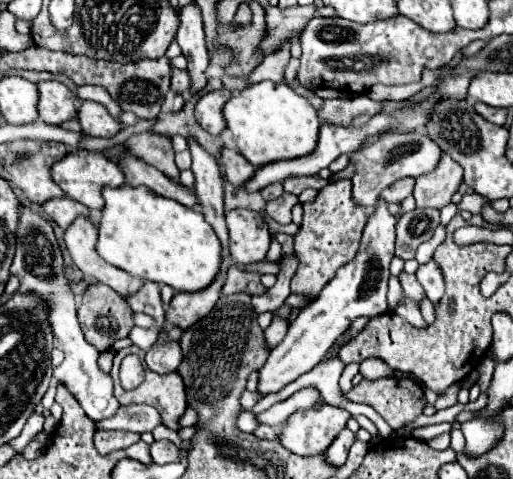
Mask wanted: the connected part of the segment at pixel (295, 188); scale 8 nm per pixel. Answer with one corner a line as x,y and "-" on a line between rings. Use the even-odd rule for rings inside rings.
292,176
292,178
286,178
282,184
286,192
296,196
306,188
322,188
322,180
318,176

